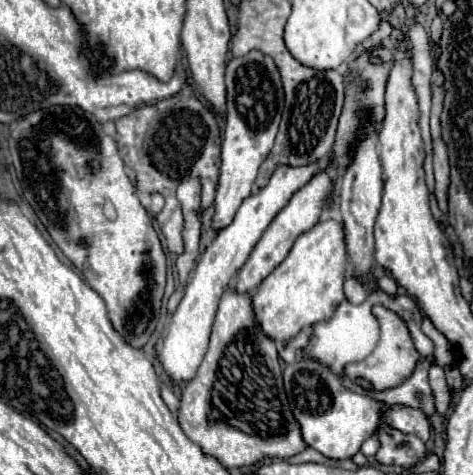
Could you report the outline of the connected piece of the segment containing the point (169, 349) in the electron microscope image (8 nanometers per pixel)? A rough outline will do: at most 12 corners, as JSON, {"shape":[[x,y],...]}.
{"shape":[[278,166],[202,254],[158,362],[194,378],[218,302],[252,248],[322,166]]}

